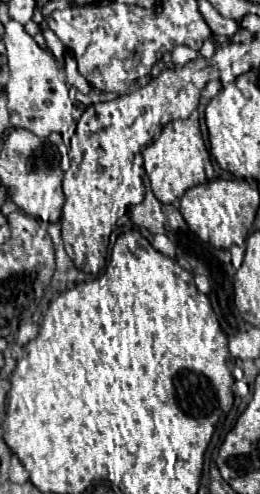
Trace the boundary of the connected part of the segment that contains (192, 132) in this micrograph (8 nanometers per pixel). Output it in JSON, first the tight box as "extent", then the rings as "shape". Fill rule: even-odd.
{"extent":[143,120,215,204],"shape":[[[175,120],[167,124],[157,140],[153,140],[143,152],[143,166],[151,180],[151,190],[155,198],[163,204],[173,204],[185,190],[205,184],[215,178],[210,153],[203,142],[197,120]]]}

